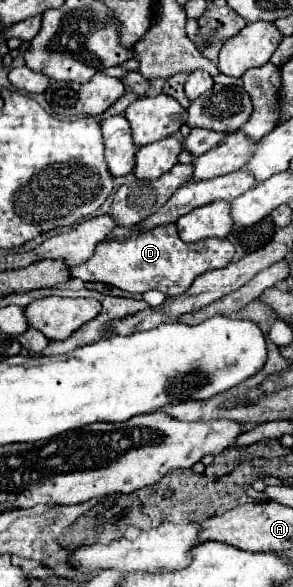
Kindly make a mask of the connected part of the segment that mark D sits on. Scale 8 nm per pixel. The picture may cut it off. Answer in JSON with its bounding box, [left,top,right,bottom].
[72,224,234,296]

